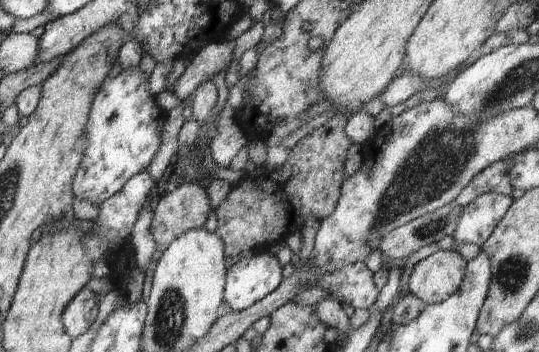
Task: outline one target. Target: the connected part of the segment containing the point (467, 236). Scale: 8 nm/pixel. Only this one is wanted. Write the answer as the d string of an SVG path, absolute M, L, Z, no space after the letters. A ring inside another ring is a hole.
M487 192L464 206L457 229L452 235L455 246L469 243L481 247L495 231L512 201L508 195Z

